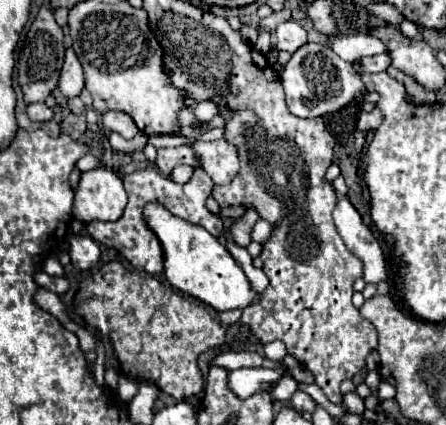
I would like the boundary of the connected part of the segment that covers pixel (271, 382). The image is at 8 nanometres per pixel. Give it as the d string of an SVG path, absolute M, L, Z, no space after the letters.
M287 354L283 358L281 366L277 366L277 368L263 368L263 366L259 366L259 368L239 368L239 370L233 370L233 372L227 374L227 384L229 384L229 390L237 398L245 400L245 398L249 398L253 394L269 392L295 366L297 366L297 360Z

